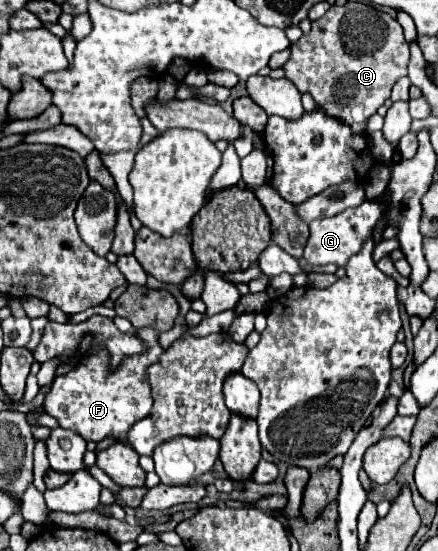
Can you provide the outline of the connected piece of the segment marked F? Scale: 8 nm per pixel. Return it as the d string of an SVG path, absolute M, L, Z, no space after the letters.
M154 328L138 330L138 336L150 344L146 350L146 356L134 356L134 360L126 360L114 376L106 376L106 360L102 356L94 356L94 360L86 360L86 364L78 364L78 368L72 368L68 374L58 376L44 400L42 410L48 412L58 420L62 428L74 430L80 434L86 442L100 442L104 438L114 436L114 440L124 442L128 436L128 430L142 418L150 414L152 400L150 400L150 388L146 388L146 368L154 362L158 362L158 356L164 352L158 348L158 332Z

